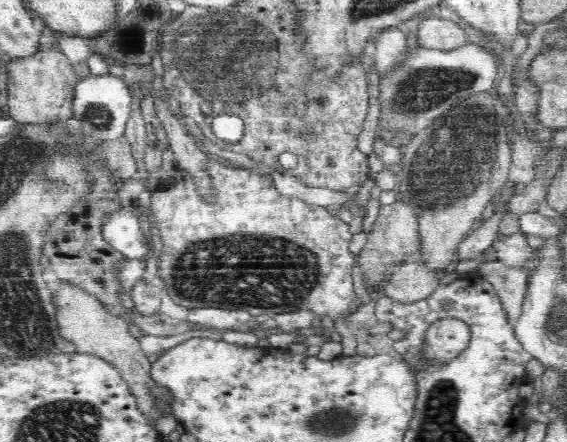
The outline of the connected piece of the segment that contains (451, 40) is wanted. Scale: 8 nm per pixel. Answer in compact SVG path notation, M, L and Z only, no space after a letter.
M428 17L418 25L419 45L425 48L453 50L468 44L468 36L464 27L458 27L452 21L444 21L438 17Z

